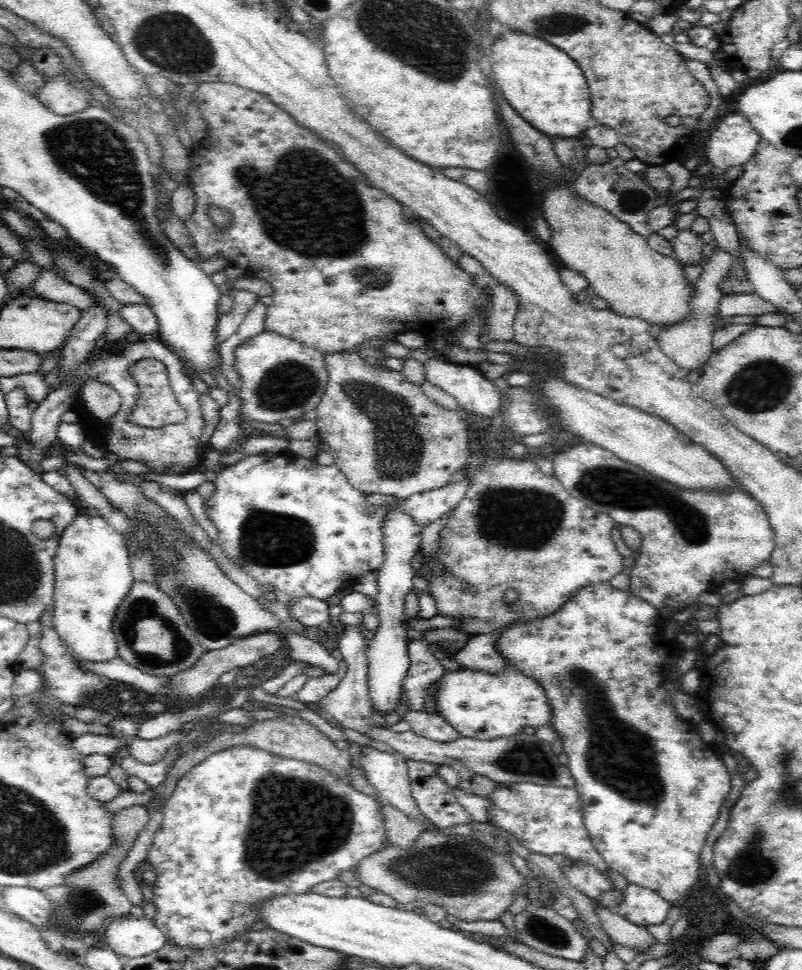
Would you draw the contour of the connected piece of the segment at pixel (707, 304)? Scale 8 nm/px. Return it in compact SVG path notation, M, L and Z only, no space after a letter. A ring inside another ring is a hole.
M715 247L713 255L709 258L709 263L704 266L701 275L695 282L695 292L690 304L690 316L684 318L682 322L676 322L672 326L662 326L657 342L660 344L662 351L676 365L684 368L687 372L700 369L715 352L712 339L716 332L715 316L718 315L718 306L722 298L719 284L728 274L728 268L736 265L732 254L724 251L720 247Z

